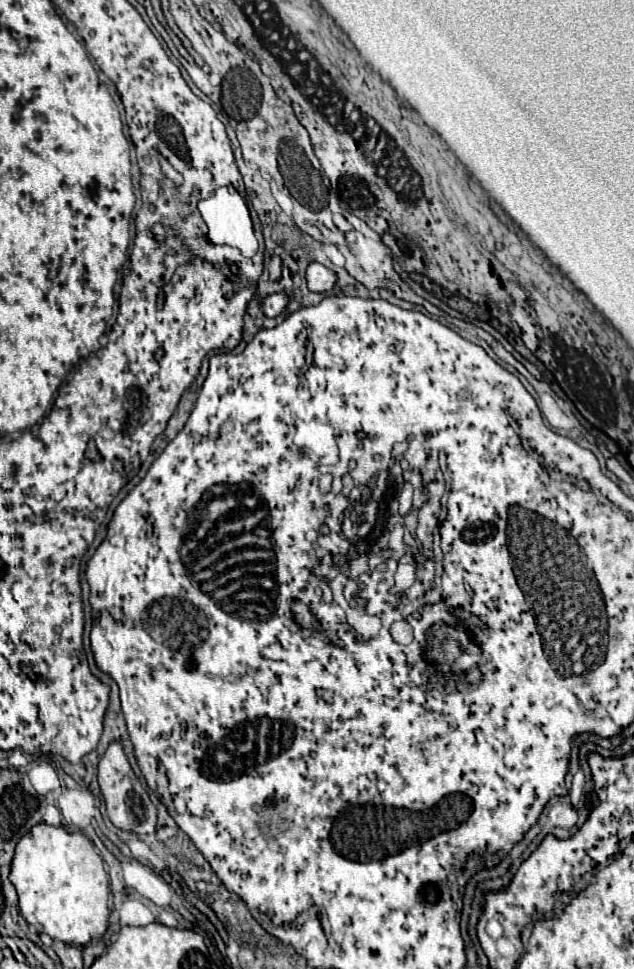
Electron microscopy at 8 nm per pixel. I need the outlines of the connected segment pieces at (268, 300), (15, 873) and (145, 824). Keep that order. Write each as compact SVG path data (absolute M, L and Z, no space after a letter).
M281 292L281 294L269 294L261 300L261 308L267 317L275 318L284 311L288 303L289 296L285 292Z
M39 822L15 846L15 854L11 860L11 874L9 880L13 882L17 896L19 896L19 910L21 916L37 928L37 932L45 932L55 940L69 942L69 944L87 944L93 938L103 936L107 930L109 920L109 886L107 886L107 872L103 868L103 860L97 854L95 846L81 834L69 832L65 826L49 826Z
M113 740L109 748L105 750L101 762L97 767L97 780L101 786L101 793L105 806L107 806L107 816L109 820L123 830L131 830L137 834L151 834L155 832L155 822L157 822L157 808L151 804L147 790L141 786L139 778L129 766L129 760L125 756L123 744L119 740Z

